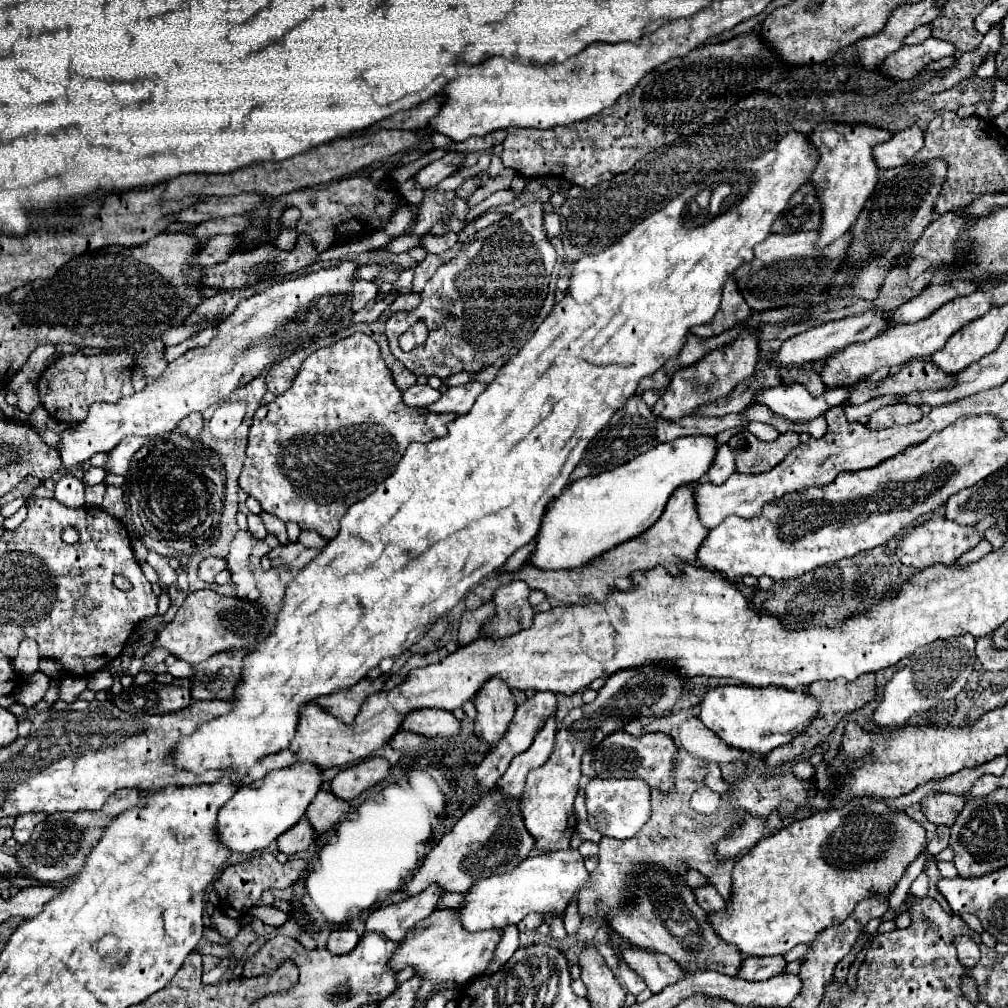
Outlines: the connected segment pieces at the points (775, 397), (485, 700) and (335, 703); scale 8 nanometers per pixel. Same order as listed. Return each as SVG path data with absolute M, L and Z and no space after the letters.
M777 385L771 389L761 389L755 399L789 421L809 421L835 405L847 403L849 395L845 387L833 387L821 397L811 397L803 385Z
M493 677L481 687L473 703L477 707L475 735L495 747L515 715L515 697L501 679Z
M361 679L357 685L349 687L347 691L337 691L337 693L331 693L331 695L325 695L325 697L317 697L315 703L325 707L329 713L333 713L335 717L339 717L343 723L351 723L353 717L359 713L363 701L381 691L383 687L383 679Z

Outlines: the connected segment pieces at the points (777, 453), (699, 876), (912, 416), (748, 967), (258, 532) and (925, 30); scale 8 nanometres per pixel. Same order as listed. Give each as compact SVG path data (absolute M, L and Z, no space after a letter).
M741 431L733 435L727 445L731 447L739 473L765 473L773 469L783 457L799 445L797 433L781 433L775 441L759 441L753 433Z
M691 869L689 871L689 875L687 875L687 885L693 889L693 891L697 891L699 887L703 887L703 885L709 885L711 881L709 881L709 877L705 877L703 873L699 873L699 871L695 871L695 869Z
M897 403L897 405L885 405L869 415L867 427L869 429L881 429L881 427L891 427L891 425L909 425L921 421L921 409L915 405L907 403Z
M781 955L773 957L745 957L741 965L741 973L737 977L743 977L747 981L763 981L769 977L775 977L787 967L787 961Z
M249 513L249 515L247 515L247 523L249 523L249 529L247 529L247 531L249 531L255 539L265 539L267 529L265 529L265 525L263 525L263 521L261 521L259 515Z
M921 25L913 33L909 33L909 37L905 37L905 45L919 45L927 37L931 37L931 27L929 25Z

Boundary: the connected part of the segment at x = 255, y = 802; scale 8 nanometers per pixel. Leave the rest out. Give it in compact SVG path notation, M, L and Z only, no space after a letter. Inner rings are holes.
M309 763L271 771L267 777L237 789L235 795L219 809L215 825L217 839L225 845L225 849L229 849L231 855L249 857L255 851L263 851L305 815L317 789L321 787L321 773Z

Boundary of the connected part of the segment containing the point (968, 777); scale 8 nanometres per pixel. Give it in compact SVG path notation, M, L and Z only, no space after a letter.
M983 765L973 767L973 769L963 769L955 775L949 775L945 779L939 779L935 783L925 783L921 787L917 787L913 793L905 795L905 797L897 797L897 799L889 799L889 805L893 805L895 809L907 809L913 803L919 803L921 797L933 795L933 793L953 793L953 795L969 795L975 781L979 777L983 777L987 773L987 769Z

